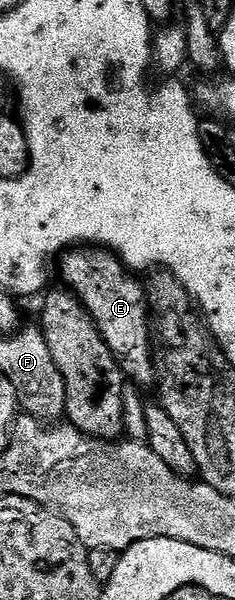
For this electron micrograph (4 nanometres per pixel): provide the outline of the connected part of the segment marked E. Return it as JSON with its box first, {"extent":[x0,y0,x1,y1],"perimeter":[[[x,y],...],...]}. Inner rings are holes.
{"extent":[60,249,156,387],"perimeter":[[[70,249],[61,256],[60,262],[62,279],[66,282],[63,284],[78,296],[92,317],[108,349],[118,360],[123,376],[127,380],[135,379],[142,387],[150,387],[153,383],[155,386],[156,355],[150,352],[152,315],[148,310],[145,286],[134,280],[137,278],[119,256],[106,249]]]}

